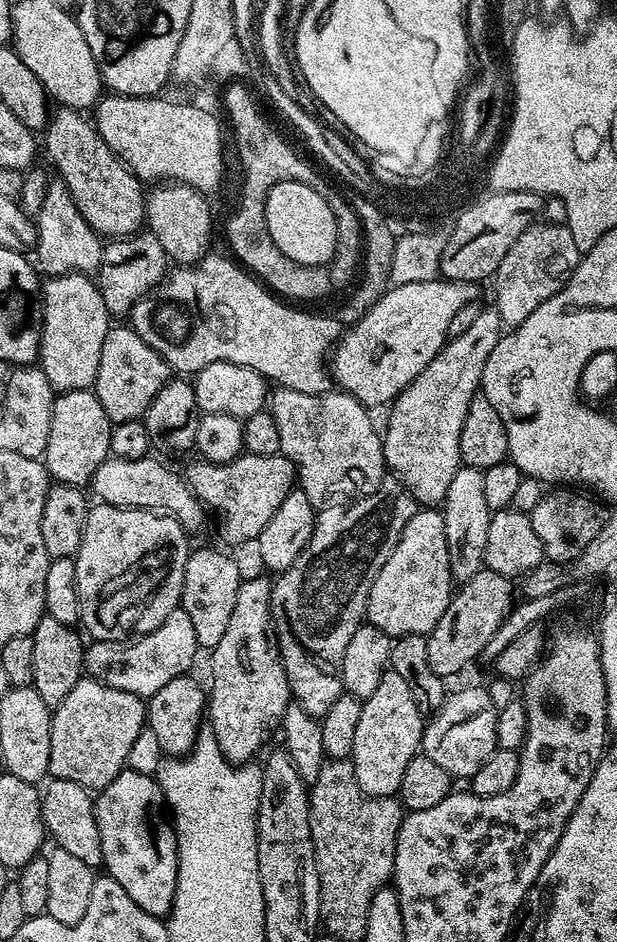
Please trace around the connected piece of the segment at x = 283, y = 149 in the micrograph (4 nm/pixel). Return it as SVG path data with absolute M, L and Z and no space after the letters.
M234 84L227 88L224 94L224 106L226 114L230 118L236 148L241 164L244 166L244 182L240 192L241 198L234 214L229 218L226 226L226 236L228 244L232 248L233 257L268 289L269 292L283 298L288 302L304 302L300 300L320 300L327 292L333 291L330 282L330 274L327 267L319 264L303 264L294 262L294 258L286 258L282 250L270 238L268 234L268 223L265 218L265 202L270 190L278 182L292 181L303 183L304 180L312 180L308 185L315 193L322 195L327 205L332 204L332 192L328 192L332 182L323 177L306 159L302 158L285 140L285 138L268 122L267 118L260 112L251 92L242 84Z

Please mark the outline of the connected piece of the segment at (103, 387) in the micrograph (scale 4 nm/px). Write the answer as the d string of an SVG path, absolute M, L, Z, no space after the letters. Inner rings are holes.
M131 326L124 328L109 327L106 342L102 342L102 358L98 362L98 374L94 391L102 410L106 410L113 425L127 420L139 420L170 379L170 369L165 360Z

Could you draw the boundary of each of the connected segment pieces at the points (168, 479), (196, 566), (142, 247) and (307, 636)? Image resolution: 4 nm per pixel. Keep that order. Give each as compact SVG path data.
M151 455L141 460L118 460L109 458L102 462L90 481L90 492L101 504L113 504L119 508L146 508L161 516L172 516L186 530L200 528L204 524L206 509L192 492L187 479Z
M216 548L189 551L180 602L186 614L190 614L201 649L210 650L222 642L222 633L228 627L230 614L234 614L234 601L238 598L241 583L242 575L234 557Z
M150 234L112 238L104 244L98 273L102 302L106 302L109 317L127 317L143 296L164 283L170 272L170 261L162 242Z
M395 478L385 479L377 492L359 497L343 506L325 506L319 509L316 525L307 546L298 554L296 561L275 577L272 586L271 627L274 629L274 643L284 664L288 685L292 688L292 700L306 710L306 714L322 718L338 702L344 692L340 677L342 658L354 630L365 623L368 610L370 586L378 578L378 570L386 566L386 558L394 554L406 522L414 518L418 510L416 500Z

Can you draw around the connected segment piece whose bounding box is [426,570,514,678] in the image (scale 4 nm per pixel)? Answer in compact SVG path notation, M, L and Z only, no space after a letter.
M487 570L473 572L467 577L464 585L459 585L452 601L446 606L446 614L434 626L432 632L427 633L428 645L426 655L430 657L430 670L434 674L451 678L455 672L460 672L473 659L479 657L480 651L498 634L514 607L512 600L513 581L502 574L494 574Z

